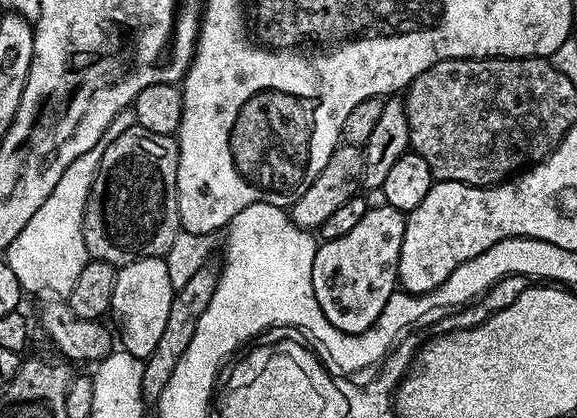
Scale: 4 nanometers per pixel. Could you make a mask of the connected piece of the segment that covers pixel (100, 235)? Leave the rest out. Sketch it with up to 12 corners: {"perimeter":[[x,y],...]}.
{"perimeter":[[178,141],[106,145],[84,210],[91,260],[165,257],[180,231]]}

